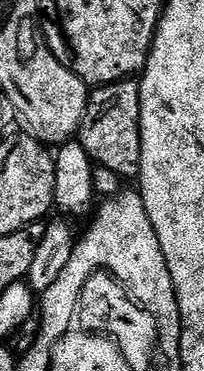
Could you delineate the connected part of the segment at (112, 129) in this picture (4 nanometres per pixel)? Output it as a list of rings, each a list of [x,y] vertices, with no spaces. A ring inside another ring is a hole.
[[[136,79],[97,85],[88,94],[88,106],[80,124],[78,140],[88,157],[97,166],[109,169],[120,177],[139,178],[142,163],[140,138],[140,82]]]

